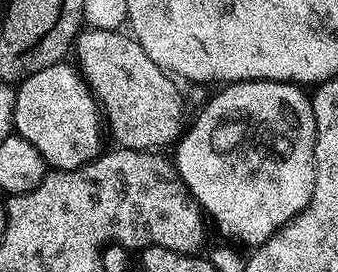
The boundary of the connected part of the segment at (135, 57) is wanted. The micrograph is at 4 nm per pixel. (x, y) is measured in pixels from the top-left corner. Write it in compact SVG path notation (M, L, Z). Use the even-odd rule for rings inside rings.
M90 27L79 32L76 53L77 49L77 68L86 78L90 89L98 99L105 124L108 126L109 136L111 133L118 140L115 142L121 148L162 151L165 150L165 145L173 146L181 138L188 116L186 117L186 105L182 102L182 93L178 90L179 82L165 69L152 63L152 59L148 59L148 55L144 51L144 47L140 47L140 43L134 40L129 32Z

